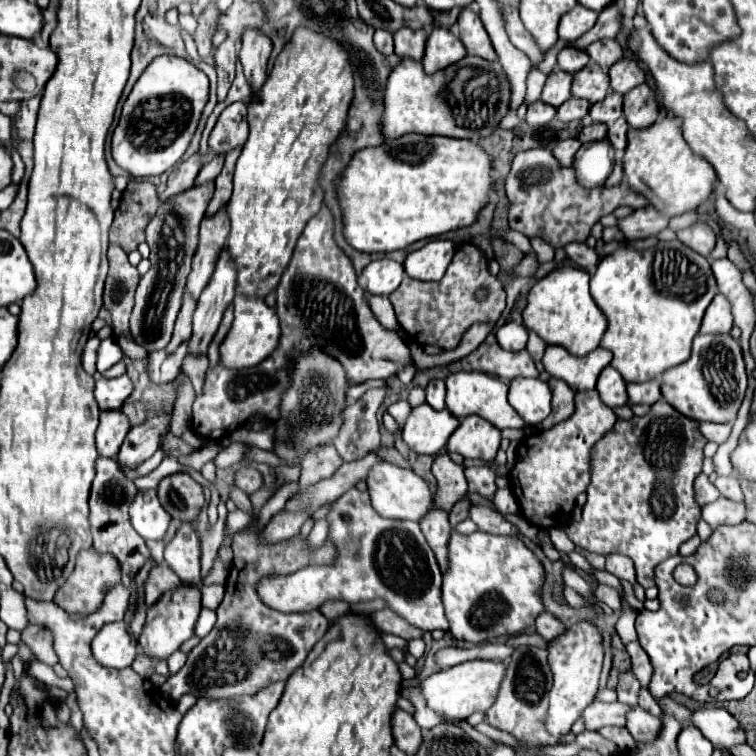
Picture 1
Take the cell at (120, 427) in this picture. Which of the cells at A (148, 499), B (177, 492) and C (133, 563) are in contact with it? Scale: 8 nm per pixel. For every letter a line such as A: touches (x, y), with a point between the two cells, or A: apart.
A: apart
B: apart
C: touches (107, 457)

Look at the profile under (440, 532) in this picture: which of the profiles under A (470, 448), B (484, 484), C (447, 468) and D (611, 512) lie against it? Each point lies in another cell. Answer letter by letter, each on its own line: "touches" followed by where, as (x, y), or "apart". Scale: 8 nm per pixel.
A: apart
B: apart
C: touches (440, 508)
D: apart

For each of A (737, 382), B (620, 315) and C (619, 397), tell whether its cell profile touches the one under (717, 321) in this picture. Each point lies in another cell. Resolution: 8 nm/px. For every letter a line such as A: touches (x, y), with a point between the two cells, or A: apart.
A: touches (714, 333)
B: touches (705, 311)
C: apart

